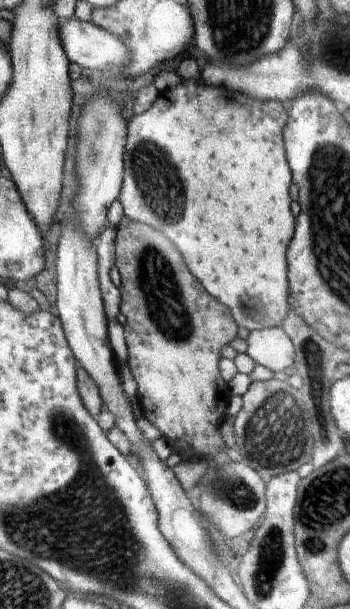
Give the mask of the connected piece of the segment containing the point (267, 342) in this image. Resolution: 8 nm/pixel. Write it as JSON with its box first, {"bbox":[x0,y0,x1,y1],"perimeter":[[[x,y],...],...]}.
{"bbox":[247,326,294,373],"perimeter":[[[281,326],[251,331],[247,352],[256,365],[273,373],[283,371],[294,363],[294,346]]]}

